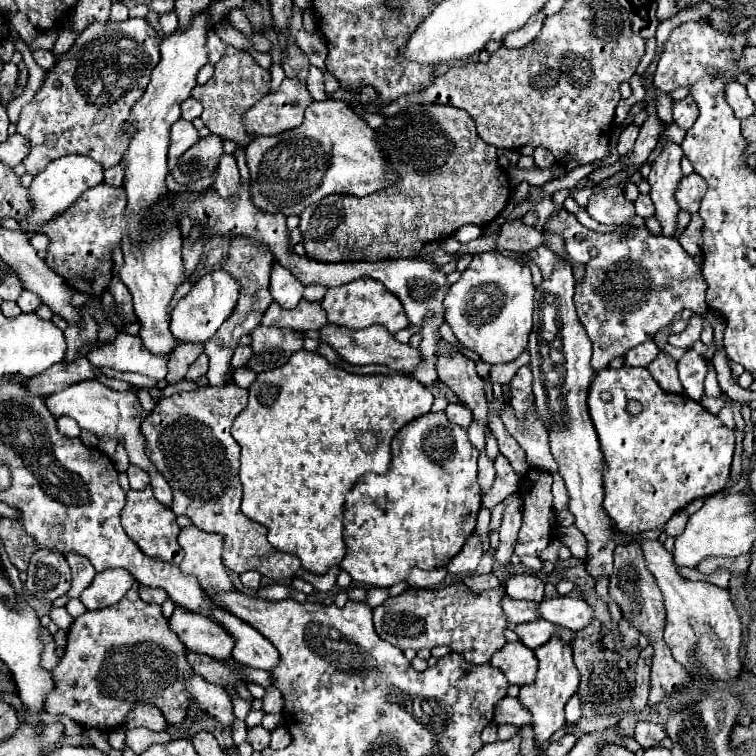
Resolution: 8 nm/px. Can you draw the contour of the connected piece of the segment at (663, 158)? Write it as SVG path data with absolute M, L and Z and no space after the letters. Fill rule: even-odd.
M667 142L661 146L661 154L657 160L651 164L651 174L649 174L649 184L651 184L651 200L655 204L655 218L661 222L663 236L673 238L677 232L677 214L679 214L679 204L675 202L675 192L677 186L683 178L681 172L681 146Z

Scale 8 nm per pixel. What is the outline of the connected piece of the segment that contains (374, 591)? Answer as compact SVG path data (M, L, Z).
M369 588L369 596L367 596L367 604L371 608L383 604L389 598L389 590L387 588Z

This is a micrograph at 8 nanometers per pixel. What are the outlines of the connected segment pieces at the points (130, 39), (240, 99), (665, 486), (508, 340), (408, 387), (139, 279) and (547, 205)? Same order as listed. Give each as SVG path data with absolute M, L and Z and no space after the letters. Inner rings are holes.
M129 18L125 22L93 22L89 24L75 40L75 44L61 56L55 58L55 66L47 70L45 80L41 88L37 90L35 98L21 110L17 132L29 138L31 152L23 160L29 174L39 174L45 170L45 166L61 156L67 154L83 154L93 160L97 160L103 168L111 168L117 164L125 150L129 148L129 128L125 128L131 108L135 102L143 96L149 74L159 64L159 44L161 38L157 36L157 30L149 26L145 18Z
M229 48L227 54L215 64L215 74L213 78L203 84L195 86L193 98L201 100L203 104L203 124L211 130L211 134L217 134L227 140L235 140L241 146L249 144L249 134L243 130L241 116L255 104L259 102L265 94L269 94L269 84L271 84L271 74L269 70L261 68L259 64L253 62L253 58L237 48Z
M623 366L619 370L601 370L589 390L589 414L595 424L599 444L607 462L605 470L605 500L603 506L613 520L613 526L625 534L637 534L641 530L661 530L665 522L679 510L683 510L695 498L705 498L721 492L727 486L735 432L729 430L717 416L707 412L699 402L687 396L669 394L659 388L647 368ZM635 398L641 402L643 410L631 416L625 406Z
M501 252L475 254L461 278L445 296L445 322L457 340L487 364L515 360L525 348L531 332L533 294L529 266L503 256Z
M301 350L295 352L287 364L283 364L277 370L269 370L265 374L259 374L257 380L251 384L249 388L249 404L247 408L235 418L233 422L233 438L239 442L241 446L241 470L239 470L239 478L243 484L243 502L241 502L241 512L267 526L269 530L269 542L273 548L277 548L279 552L289 552L299 556L303 568L311 574L325 574L331 566L339 566L339 560L343 560L345 556L345 542L343 542L343 502L345 502L345 494L351 490L351 486L357 482L359 476L363 476L365 472L375 472L375 474L385 474L389 470L391 464L391 440L393 436L411 420L427 414L431 410L433 404L433 394L421 384L417 382L413 376L407 374L395 374L395 376L383 376L383 374L373 374L373 376L357 376L351 372L345 372L341 368L331 366L323 356Z
M177 226L165 230L161 234L161 240L145 238L143 246L131 244L131 240L123 240L123 256L125 264L119 272L121 282L127 286L127 290L133 296L135 316L141 324L139 338L143 340L143 348L151 354L163 354L169 356L173 348L177 346L177 340L173 338L169 330L169 304L175 294L175 290L185 282L185 268L181 260L181 232Z
M547 198L547 200L539 202L539 204L535 204L535 206L533 206L533 212L537 214L537 224L535 224L535 228L537 228L539 232L543 232L545 222L549 220L549 216L553 216L553 214L557 212L557 206L553 204L551 198Z

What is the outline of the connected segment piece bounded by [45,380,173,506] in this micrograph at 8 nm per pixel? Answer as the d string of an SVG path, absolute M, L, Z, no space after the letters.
M85 380L85 382L77 382L77 384L71 384L69 388L61 390L61 392L55 392L51 396L45 398L45 404L49 408L49 412L55 416L55 418L61 418L61 416L69 416L73 418L79 428L85 428L85 430L91 430L93 434L97 436L109 436L109 438L125 438L125 448L129 452L129 460L131 464L137 464L139 468L143 468L145 472L149 472L151 476L151 488L153 488L153 494L155 498L165 504L165 506L171 506L173 502L173 494L171 494L171 488L167 484L167 480L157 472L157 468L151 464L151 460L147 458L145 454L145 440L141 436L141 406L139 406L139 400L137 400L137 394L135 392L115 392L111 390L109 386L101 384L99 380Z

